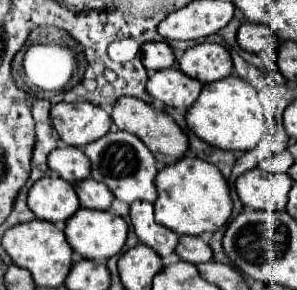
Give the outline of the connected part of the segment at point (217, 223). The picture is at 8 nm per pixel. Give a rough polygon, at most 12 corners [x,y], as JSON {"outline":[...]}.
{"outline":[[185,156],[159,170],[157,224],[217,232],[233,202],[223,174]]}

